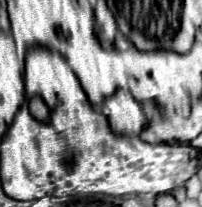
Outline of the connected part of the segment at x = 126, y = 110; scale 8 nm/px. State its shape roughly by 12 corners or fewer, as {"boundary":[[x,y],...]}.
{"boundary":[[128,90],[106,98],[110,130],[136,136],[148,122]]}

